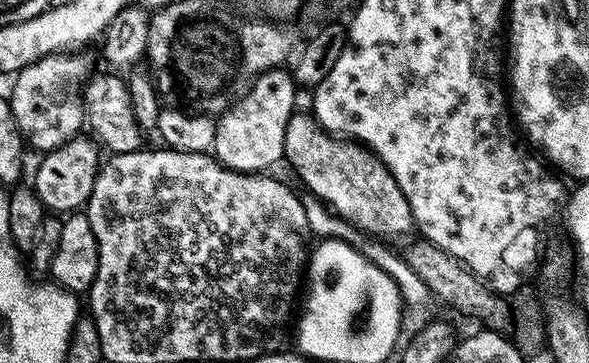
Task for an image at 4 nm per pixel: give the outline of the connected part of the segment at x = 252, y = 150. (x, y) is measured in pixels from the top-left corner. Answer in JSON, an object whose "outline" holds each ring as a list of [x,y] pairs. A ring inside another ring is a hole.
{"outline":[[[273,70],[252,84],[246,95],[231,110],[223,113],[215,125],[211,151],[231,172],[264,174],[284,160],[286,126],[297,111],[298,85],[291,71]]]}

